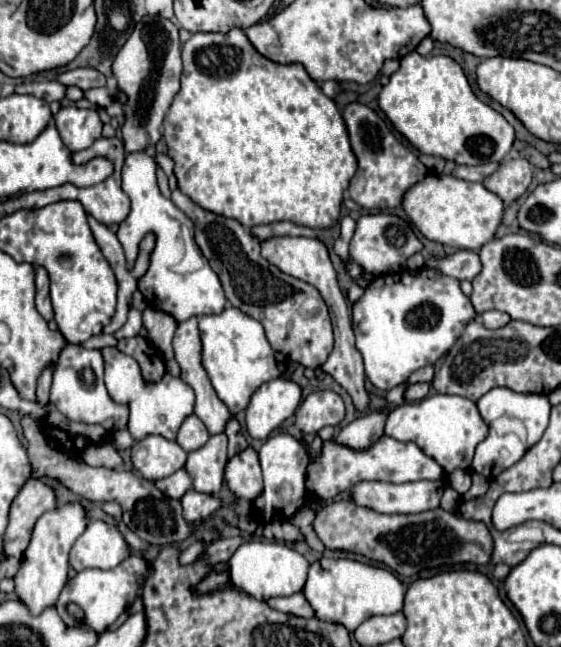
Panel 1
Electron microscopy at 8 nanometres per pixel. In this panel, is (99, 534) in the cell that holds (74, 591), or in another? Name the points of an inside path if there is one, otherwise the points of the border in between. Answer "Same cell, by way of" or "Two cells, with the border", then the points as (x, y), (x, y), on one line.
Two cells, with the border (78, 572), (89, 568), (113, 569), (118, 563), (126, 559), (128, 555), (131, 555), (132, 551)

